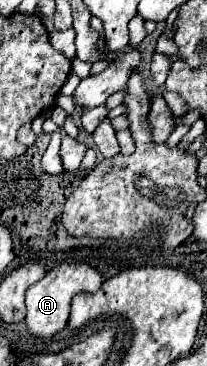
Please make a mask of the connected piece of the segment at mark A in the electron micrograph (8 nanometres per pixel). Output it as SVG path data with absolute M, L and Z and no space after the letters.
M61 262L55 264L39 282L35 282L33 286L29 286L27 290L27 326L29 332L33 336L53 336L57 332L61 332L67 326L67 318L69 318L69 306L71 306L71 298L77 292L93 292L99 290L103 282L103 276L99 270L95 270L89 262Z

